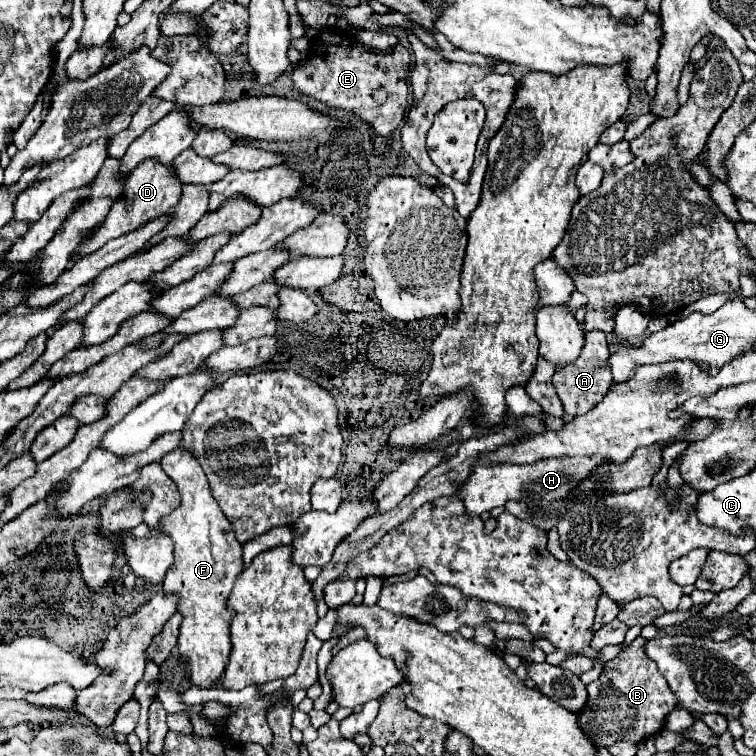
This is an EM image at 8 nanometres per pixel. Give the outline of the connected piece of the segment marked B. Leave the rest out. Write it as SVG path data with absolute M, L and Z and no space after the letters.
M637 637L625 651L607 661L601 677L593 681L593 703L579 713L579 727L597 747L613 745L619 739L639 743L657 735L663 729L667 715L675 709L675 695L671 695L671 689L655 663L647 659L643 651L645 643L647 641L643 637Z

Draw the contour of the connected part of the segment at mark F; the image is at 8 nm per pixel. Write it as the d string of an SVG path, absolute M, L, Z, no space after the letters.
M175 449L161 459L161 467L181 493L181 507L163 519L163 531L175 541L175 563L165 573L163 591L179 599L177 611L183 615L183 621L177 647L189 667L191 683L215 687L231 653L229 627L233 613L227 611L227 599L237 575L243 571L243 549L235 539L233 525L215 503L207 477L195 463L195 457L183 449Z

